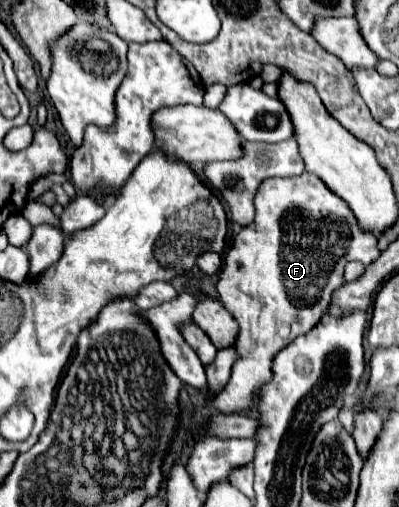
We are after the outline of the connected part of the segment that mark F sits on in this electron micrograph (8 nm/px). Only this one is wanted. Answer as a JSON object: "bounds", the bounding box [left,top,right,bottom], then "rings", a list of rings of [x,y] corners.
{"bounds":[212,171,380,415],"rings":[[[308,171],[298,177],[264,179],[262,187],[258,187],[256,191],[254,203],[256,219],[236,235],[230,251],[226,253],[216,285],[222,305],[240,325],[240,333],[236,339],[238,359],[232,367],[232,377],[220,391],[220,395],[216,395],[212,401],[216,413],[222,415],[240,413],[256,405],[262,383],[270,381],[274,355],[282,351],[282,347],[290,345],[298,335],[310,331],[328,311],[334,291],[344,285],[346,263],[360,261],[362,265],[370,265],[380,255],[376,247],[376,237],[362,231],[348,205],[340,197],[332,195],[330,189],[326,189],[326,185]]]}

